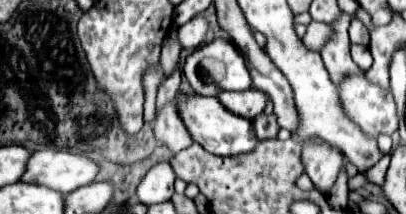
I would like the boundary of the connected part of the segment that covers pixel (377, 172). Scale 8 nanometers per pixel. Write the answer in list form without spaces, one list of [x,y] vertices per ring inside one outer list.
[[[383,156],[371,170],[365,172],[365,176],[369,178],[371,184],[381,186],[383,184],[383,178],[385,178],[385,172],[387,172],[387,166],[389,166],[389,156]]]

